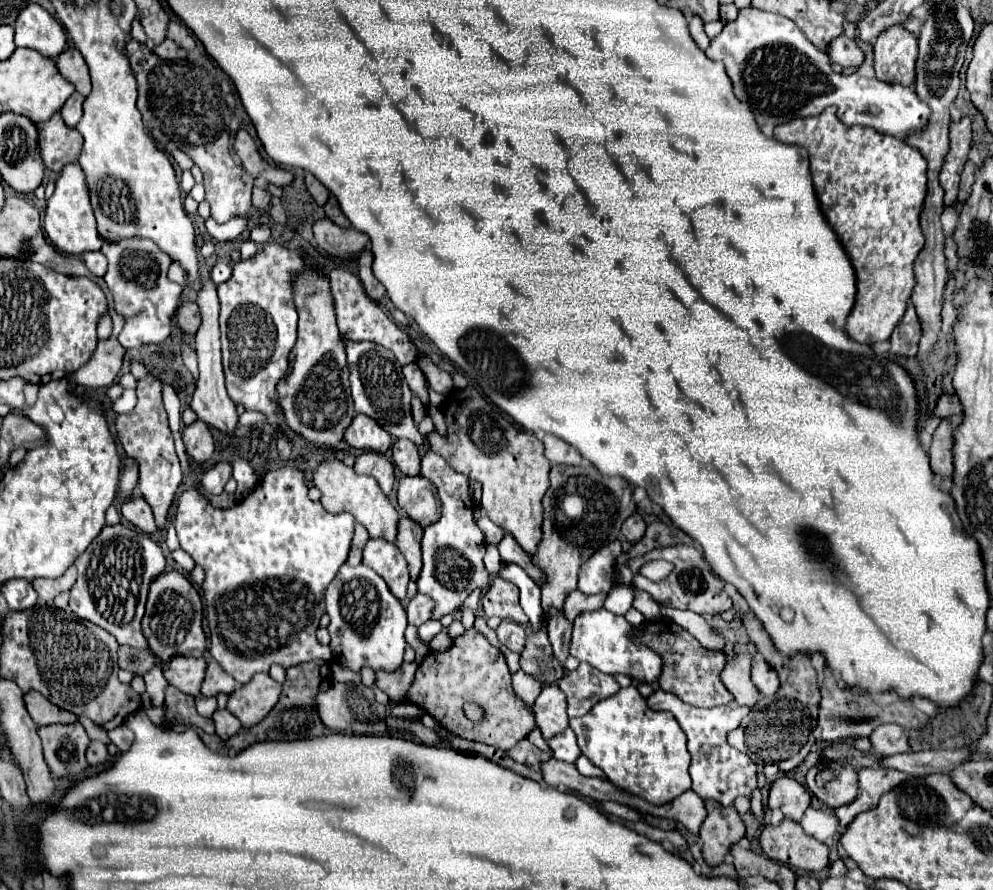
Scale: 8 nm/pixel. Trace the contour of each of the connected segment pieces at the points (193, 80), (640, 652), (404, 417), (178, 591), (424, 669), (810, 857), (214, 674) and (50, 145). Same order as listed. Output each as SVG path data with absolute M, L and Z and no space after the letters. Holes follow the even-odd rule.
M135 39L125 45L127 59L137 77L137 109L143 115L147 129L161 129L179 149L183 149L203 173L205 201L211 205L215 221L231 217L249 217L253 177L231 157L229 107L219 89L219 69L209 55L167 61L157 57L147 45Z
M607 609L597 611L585 611L581 613L573 623L573 639L571 639L571 657L577 657L579 661L589 663L591 667L615 675L623 673L633 677L641 683L653 683L661 675L663 659L659 653L649 649L647 645L639 645L631 639L631 633L639 633L643 625L631 625L625 617L615 615Z
M345 341L347 349L347 367L349 367L349 381L351 381L351 395L355 401L355 411L375 419L391 437L395 439L409 439L417 447L425 443L425 437L417 431L417 425L411 415L411 389L403 383L401 365L397 363L395 355L381 345L371 343L351 343Z
M163 571L151 581L147 609L145 609L141 627L149 643L149 649L157 657L161 657L161 661L169 661L171 657L177 657L177 655L203 657L205 653L203 603L197 589L179 571Z
M469 629L461 637L457 637L451 649L443 653L431 651L425 657L411 685L409 701L423 707L449 733L469 741L493 745L503 751L517 745L535 727L533 713L513 693L511 673L507 669L503 653L493 647L477 629ZM467 701L473 701L483 709L483 721L473 723L465 717L463 703Z
M783 819L777 827L765 825L759 845L769 859L793 869L819 873L829 865L827 845L807 835L803 827L791 819Z
M209 661L207 665L207 673L205 673L205 681L203 681L203 687L201 687L201 695L203 697L215 697L219 693L225 693L225 695L231 695L235 691L237 683L231 675L223 673L215 661Z
M55 113L39 133L39 149L47 169L59 173L67 163L77 161L81 153L83 137L77 129L63 123L61 113Z

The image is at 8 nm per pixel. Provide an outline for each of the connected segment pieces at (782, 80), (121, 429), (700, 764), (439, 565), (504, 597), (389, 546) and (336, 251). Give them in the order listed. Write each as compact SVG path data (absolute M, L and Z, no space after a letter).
M755 7L741 9L737 19L723 27L705 53L725 63L737 99L751 107L759 127L811 117L825 107L837 105L839 119L845 125L867 125L879 133L907 137L909 133L923 131L931 115L929 105L917 97L913 87L865 79L857 73L849 77L833 73L827 53L815 49L795 21Z
M155 373L139 379L135 409L115 419L115 431L125 453L139 461L139 491L141 497L151 505L159 529L163 529L167 523L167 511L175 497L175 489L181 483L181 467L175 453L175 443L173 443L173 433L169 429L167 413L163 409L161 389L163 383Z
M657 689L651 697L649 697L649 707L655 711L671 711L675 715L675 719L679 721L683 733L689 739L689 753L693 757L691 761L691 779L693 779L693 791L701 797L701 799L713 799L717 803L721 803L723 807L733 805L733 801L737 797L749 797L753 795L755 787L757 787L757 767L755 763L741 751L733 749L727 743L727 733L737 729L741 719L749 713L749 707L713 707L713 709L701 709L701 707L693 707L689 703L683 703L675 693L667 693Z
M427 451L421 459L421 475L435 483L437 497L441 501L441 519L423 533L423 571L417 581L419 593L435 601L431 619L441 619L443 615L461 607L475 587L487 587L491 575L485 571L485 537L473 519L473 499L469 495L469 479L455 473L443 457Z
M493 577L489 589L481 599L481 605L487 617L511 619L519 625L529 625L527 615L519 605L519 589L501 577Z
M369 539L369 543L363 549L363 565L379 573L397 599L401 601L405 599L409 571L407 571L405 557L401 555L395 543L385 539Z
M331 219L315 221L313 233L315 233L317 245L335 257L355 257L365 249L365 245L369 241L369 237L365 233L361 233L353 227L343 229L339 225L335 225Z

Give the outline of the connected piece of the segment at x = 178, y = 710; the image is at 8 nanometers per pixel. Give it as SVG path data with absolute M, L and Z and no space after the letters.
M169 685L165 689L165 705L163 705L165 713L169 717L173 717L177 723L183 725L195 725L199 729L203 729L207 735L213 735L213 721L211 719L203 719L197 709L195 709L195 699L191 695L179 693L179 689L175 689L173 685Z

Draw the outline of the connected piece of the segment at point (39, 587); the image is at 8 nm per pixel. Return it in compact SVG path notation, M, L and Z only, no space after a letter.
M71 565L71 569L67 569L67 573L63 577L57 577L57 579L35 579L31 583L35 585L35 591L37 591L39 599L51 601L59 593L69 591L73 587L75 579L77 579L77 569Z

